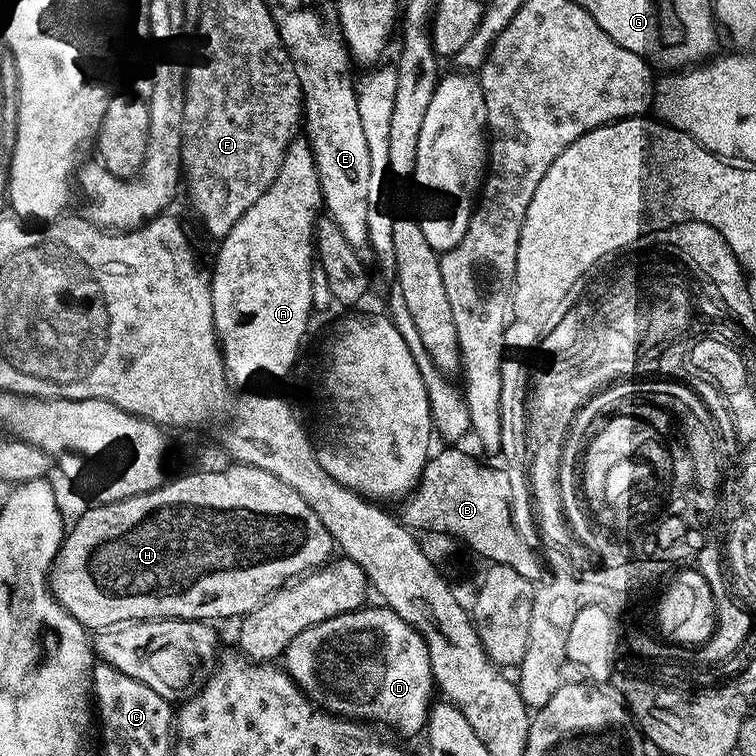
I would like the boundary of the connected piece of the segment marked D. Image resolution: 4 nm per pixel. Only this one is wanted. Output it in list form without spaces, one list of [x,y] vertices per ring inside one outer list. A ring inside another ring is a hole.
[[[387,606],[355,608],[353,612],[338,614],[318,622],[286,646],[282,655],[282,667],[288,677],[297,684],[313,704],[334,716],[347,716],[350,720],[389,724],[404,736],[416,736],[425,731],[430,705],[434,697],[434,681],[430,670],[430,656],[424,639],[394,610]]]

